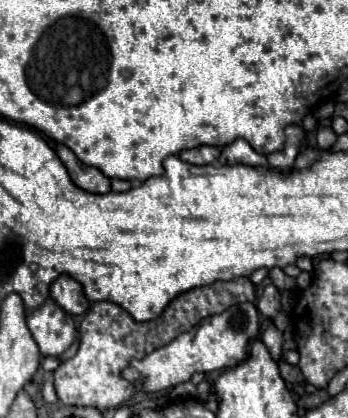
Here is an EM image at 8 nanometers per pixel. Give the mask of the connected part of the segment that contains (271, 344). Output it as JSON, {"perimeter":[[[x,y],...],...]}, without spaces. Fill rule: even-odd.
{"perimeter":[[[269,326],[269,328],[263,332],[261,342],[269,348],[269,352],[271,352],[271,356],[273,356],[275,360],[281,358],[281,352],[283,352],[283,334],[281,334],[275,326]]]}

